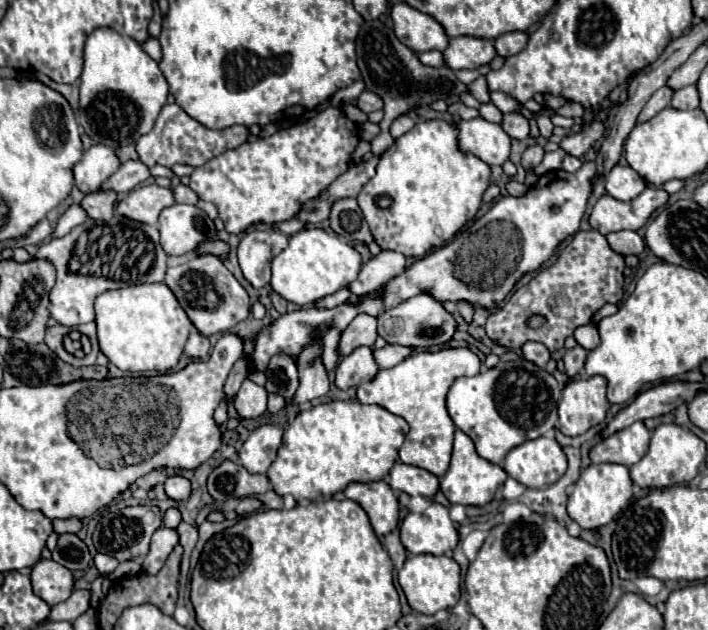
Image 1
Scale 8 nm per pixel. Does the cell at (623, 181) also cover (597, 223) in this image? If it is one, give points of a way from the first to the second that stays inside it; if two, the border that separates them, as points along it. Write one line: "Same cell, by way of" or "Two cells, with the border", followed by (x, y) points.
Two cells, with the border (607, 194), (619, 201), (627, 202), (632, 201), (648, 188)

